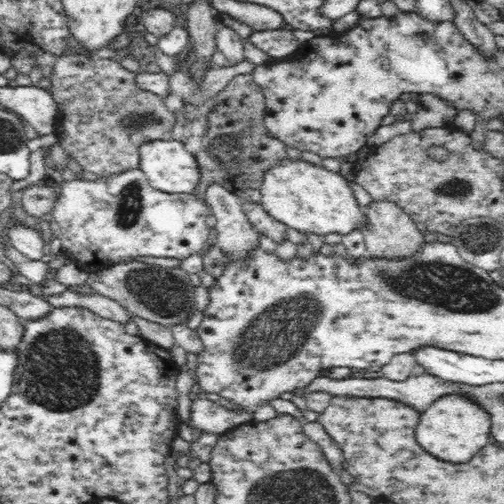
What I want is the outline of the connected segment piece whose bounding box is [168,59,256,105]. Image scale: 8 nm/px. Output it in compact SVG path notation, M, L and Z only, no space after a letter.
M245 59L229 67L211 67L200 80L200 83L192 81L184 74L184 70L178 69L172 75L168 76L168 81L170 81L170 92L171 94L180 96L182 100L193 105L210 102L221 90L224 90L224 87L232 80L234 75L251 74L255 66L254 63Z

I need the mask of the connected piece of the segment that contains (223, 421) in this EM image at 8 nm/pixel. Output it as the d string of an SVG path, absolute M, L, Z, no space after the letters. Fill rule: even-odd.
M197 398L192 400L188 422L192 428L207 434L222 436L236 426L256 420L254 413L236 412L222 407L218 402L209 399Z

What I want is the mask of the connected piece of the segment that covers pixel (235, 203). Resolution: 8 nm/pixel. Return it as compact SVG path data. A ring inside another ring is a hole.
M210 182L205 200L211 214L216 218L213 231L217 234L217 245L224 255L242 260L254 248L258 248L259 234L243 212L242 200L238 196L220 183Z

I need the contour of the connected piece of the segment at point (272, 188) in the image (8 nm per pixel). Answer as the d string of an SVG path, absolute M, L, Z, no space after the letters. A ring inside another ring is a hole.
M286 158L276 167L269 168L264 176L262 188L259 189L262 194L261 206L265 212L268 212L275 220L283 223L287 228L296 229L302 233L318 234L325 236L327 234L347 235L353 230L362 230L367 226L367 219L359 206L352 188L348 182L338 173L329 172L323 167L314 166L298 160L290 161Z

